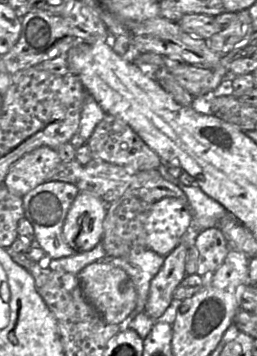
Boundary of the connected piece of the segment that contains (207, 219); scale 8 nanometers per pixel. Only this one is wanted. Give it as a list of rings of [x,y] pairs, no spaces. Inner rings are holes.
[[[163,164],[157,170],[165,180],[178,186],[187,196],[192,220],[182,237],[182,242],[188,248],[194,247],[195,240],[202,231],[217,227],[220,219],[230,213],[220,203],[206,195],[199,186],[183,185],[179,178],[176,179],[169,174]]]

